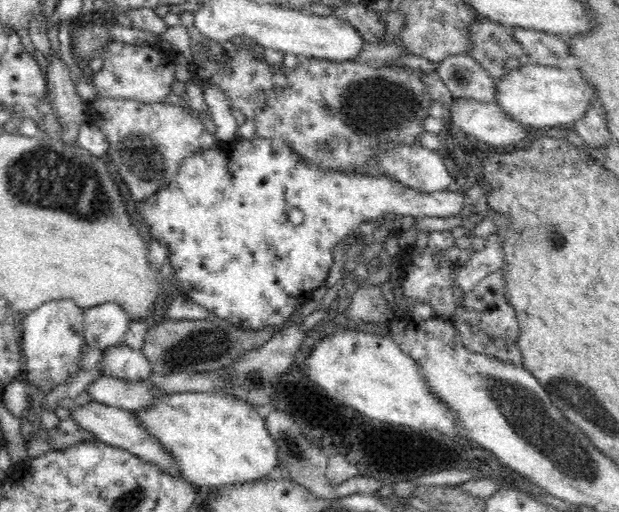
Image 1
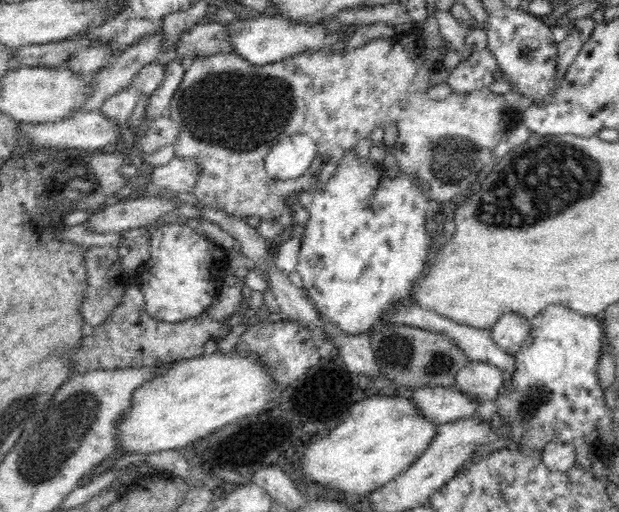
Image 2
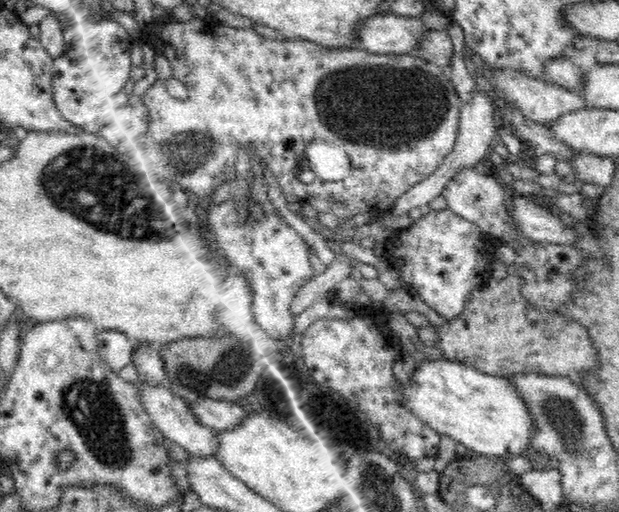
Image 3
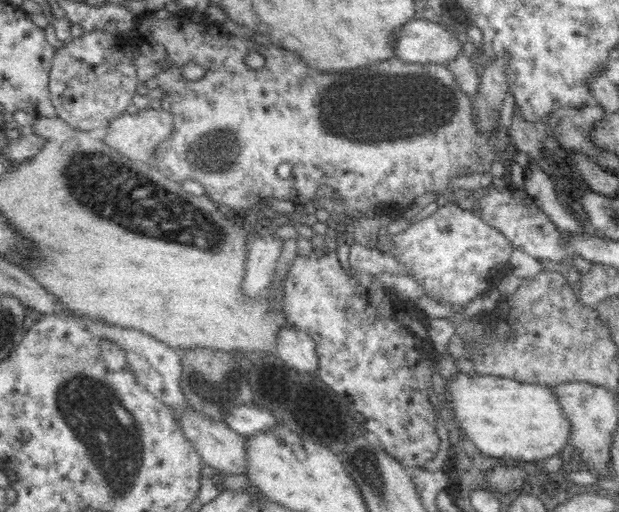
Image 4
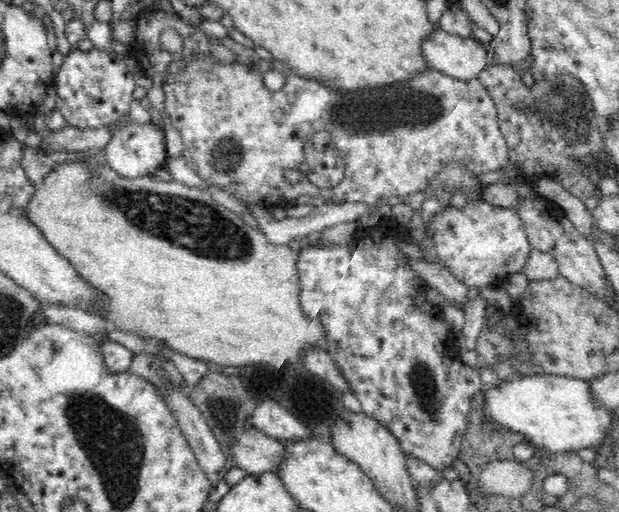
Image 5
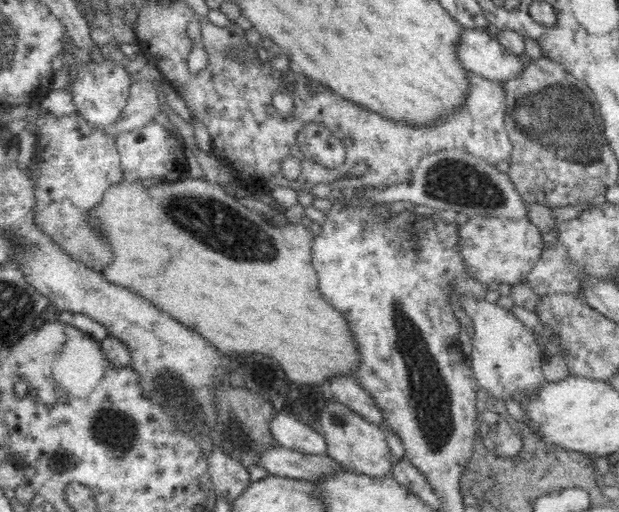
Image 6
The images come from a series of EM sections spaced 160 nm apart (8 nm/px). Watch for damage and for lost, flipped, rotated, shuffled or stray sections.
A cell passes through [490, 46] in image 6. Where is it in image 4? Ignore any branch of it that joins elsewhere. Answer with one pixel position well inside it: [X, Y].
[419, 41]

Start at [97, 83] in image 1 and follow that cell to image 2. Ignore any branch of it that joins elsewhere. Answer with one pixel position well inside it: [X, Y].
[476, 72]

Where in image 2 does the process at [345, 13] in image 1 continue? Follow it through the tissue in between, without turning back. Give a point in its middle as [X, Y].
[203, 40]

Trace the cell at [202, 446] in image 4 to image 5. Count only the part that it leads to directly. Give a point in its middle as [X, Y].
[255, 453]

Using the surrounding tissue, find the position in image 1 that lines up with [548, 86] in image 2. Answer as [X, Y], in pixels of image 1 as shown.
[70, 86]

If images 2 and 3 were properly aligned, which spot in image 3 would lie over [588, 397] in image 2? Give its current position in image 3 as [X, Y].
[32, 401]

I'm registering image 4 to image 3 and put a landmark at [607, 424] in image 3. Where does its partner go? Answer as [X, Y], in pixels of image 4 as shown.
[609, 428]

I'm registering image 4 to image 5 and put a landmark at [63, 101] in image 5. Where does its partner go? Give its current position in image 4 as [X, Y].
[66, 96]

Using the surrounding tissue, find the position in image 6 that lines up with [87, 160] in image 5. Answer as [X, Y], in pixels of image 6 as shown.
[90, 155]

